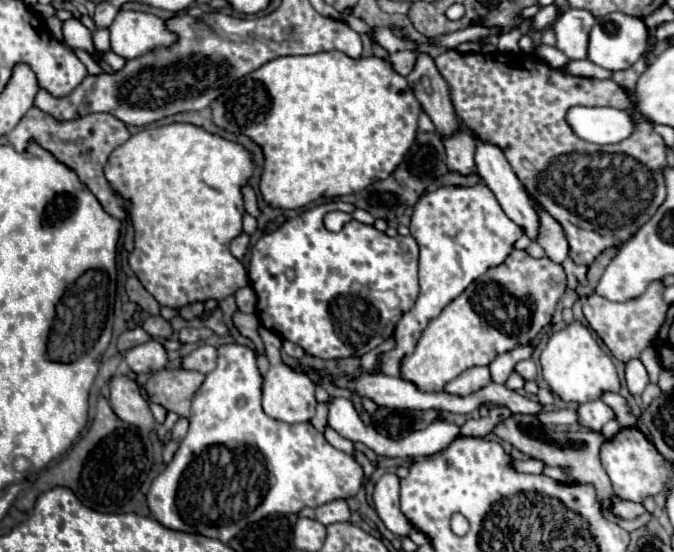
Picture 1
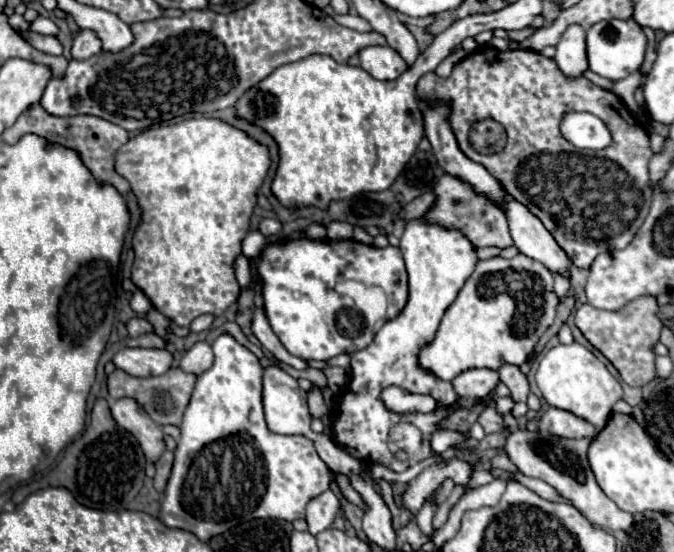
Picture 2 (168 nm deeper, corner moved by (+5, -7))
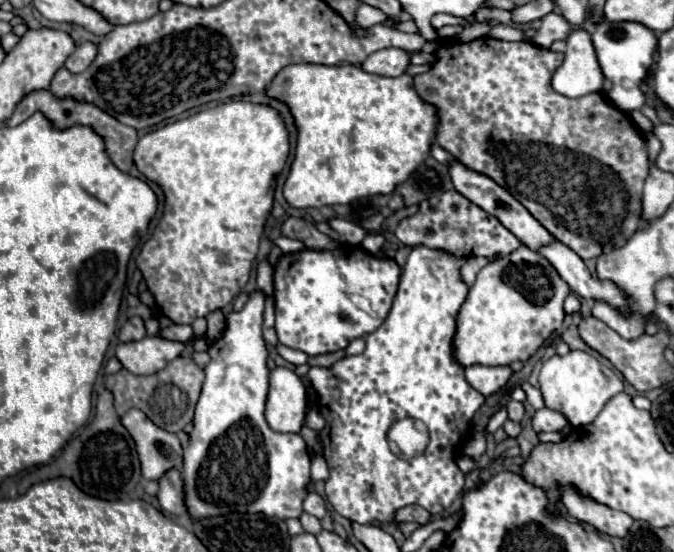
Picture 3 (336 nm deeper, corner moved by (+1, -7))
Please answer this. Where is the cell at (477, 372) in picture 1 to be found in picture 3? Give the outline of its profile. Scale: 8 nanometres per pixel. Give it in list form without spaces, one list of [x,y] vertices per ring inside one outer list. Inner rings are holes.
[[[475,364],[471,368],[465,368],[465,378],[467,382],[479,390],[483,396],[491,396],[499,392],[507,380],[511,378],[513,370],[509,366],[481,366]]]

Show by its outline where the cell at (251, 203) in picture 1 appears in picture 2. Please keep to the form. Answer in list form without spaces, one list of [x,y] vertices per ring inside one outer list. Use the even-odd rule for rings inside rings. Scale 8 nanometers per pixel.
[[[263,218],[263,222],[259,222],[259,230],[265,236],[275,236],[281,232],[281,222],[275,218]]]

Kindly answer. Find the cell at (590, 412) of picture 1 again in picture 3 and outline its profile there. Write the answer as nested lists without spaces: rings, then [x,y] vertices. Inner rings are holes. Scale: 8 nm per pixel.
[[[549,408],[537,410],[531,422],[533,422],[535,432],[557,432],[567,424],[567,420],[559,412],[553,412]]]

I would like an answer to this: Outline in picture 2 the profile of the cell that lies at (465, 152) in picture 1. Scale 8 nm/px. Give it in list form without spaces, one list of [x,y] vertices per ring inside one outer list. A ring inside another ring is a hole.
[[[443,174],[435,186],[435,196],[437,196],[437,200],[435,200],[433,210],[429,210],[425,214],[427,222],[435,222],[435,224],[441,224],[445,228],[459,228],[477,248],[513,246],[503,210],[499,206],[491,204],[491,200],[487,200],[487,196],[475,192],[475,188],[471,188],[471,184],[463,184],[463,180]]]

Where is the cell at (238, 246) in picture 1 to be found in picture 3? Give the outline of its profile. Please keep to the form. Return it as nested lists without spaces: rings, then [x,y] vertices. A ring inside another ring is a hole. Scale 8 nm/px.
[[[253,292],[249,302],[239,310],[231,310],[225,320],[225,330],[219,340],[209,348],[211,362],[205,366],[205,382],[201,398],[195,408],[193,432],[189,446],[185,448],[185,504],[193,518],[221,516],[239,508],[239,512],[261,512],[275,518],[299,518],[303,512],[303,498],[307,496],[311,458],[307,446],[299,434],[281,434],[269,428],[265,420],[265,400],[269,386],[267,368],[267,348],[261,334],[263,322],[263,302],[261,292]]]

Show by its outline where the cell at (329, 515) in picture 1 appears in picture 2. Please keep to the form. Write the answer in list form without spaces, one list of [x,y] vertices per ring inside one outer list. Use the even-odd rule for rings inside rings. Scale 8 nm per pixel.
[[[331,490],[313,498],[307,504],[307,518],[305,518],[307,524],[309,524],[309,532],[315,536],[315,534],[331,528],[339,510],[341,510],[339,508],[339,498]]]

